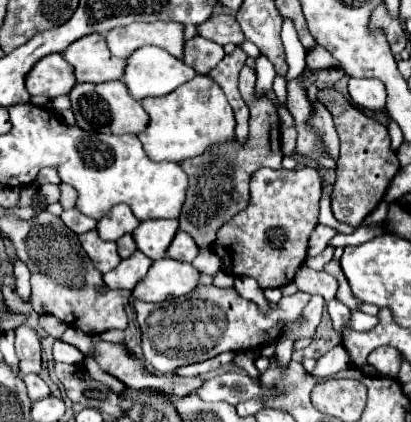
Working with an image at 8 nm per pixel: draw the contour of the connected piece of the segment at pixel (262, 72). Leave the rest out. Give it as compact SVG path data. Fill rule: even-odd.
M259 55L255 71L257 71L257 85L255 85L255 93L261 97L265 91L269 91L269 89L271 89L273 79L275 79L275 69L273 69L273 65L269 63L269 59L265 59L265 55Z

